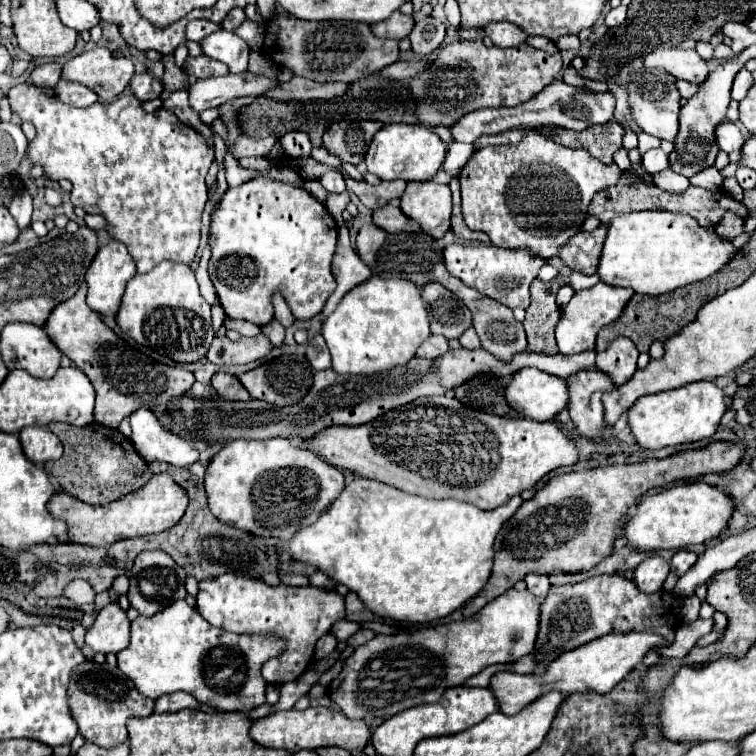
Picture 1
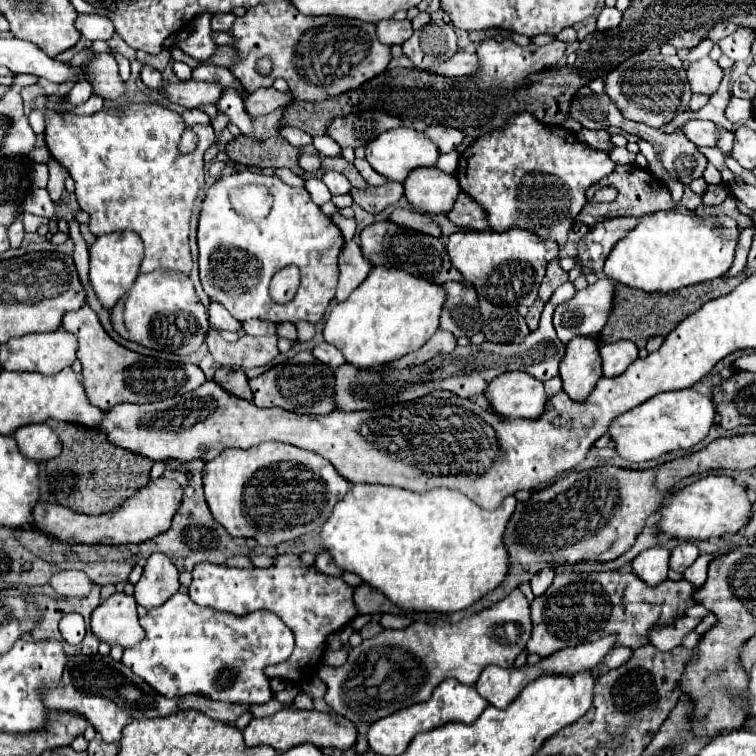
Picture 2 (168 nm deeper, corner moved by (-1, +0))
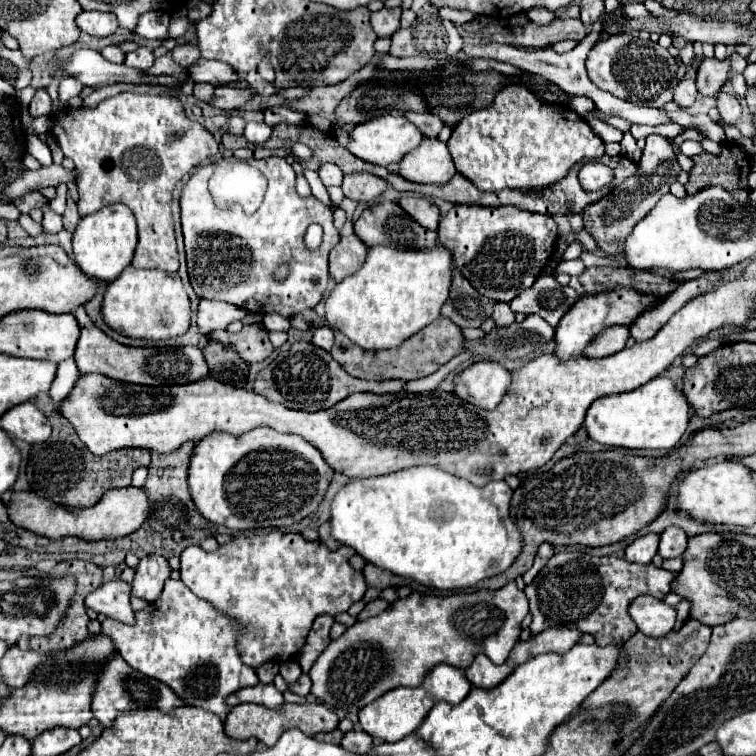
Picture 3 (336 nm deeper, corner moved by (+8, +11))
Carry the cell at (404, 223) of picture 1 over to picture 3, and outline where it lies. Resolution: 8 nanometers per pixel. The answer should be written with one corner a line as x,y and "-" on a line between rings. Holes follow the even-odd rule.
400,198
400,206
424,228
436,230
440,222
440,210
436,204
432,204
426,198

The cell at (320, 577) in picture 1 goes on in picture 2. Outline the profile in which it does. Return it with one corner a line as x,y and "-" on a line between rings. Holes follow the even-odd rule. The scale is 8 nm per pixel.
329,553
317,555
317,559
315,559
315,569
321,571
323,575
331,575
331,577
341,577
341,575
343,575
343,571
331,561
331,555
329,555

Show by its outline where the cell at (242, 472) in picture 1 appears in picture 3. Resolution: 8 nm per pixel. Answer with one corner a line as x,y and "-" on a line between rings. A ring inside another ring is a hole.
254,428
244,436
212,432
194,446
188,468
190,496
198,512
212,524
224,524
232,530
284,528
300,522
318,508
332,478
334,470
326,464
316,446
312,446
298,434
280,434
272,428

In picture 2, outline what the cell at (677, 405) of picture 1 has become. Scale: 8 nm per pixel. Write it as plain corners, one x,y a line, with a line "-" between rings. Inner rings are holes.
681,389
673,393
659,393
635,409
619,415
611,423
609,435
623,459
639,463
675,449
689,449
697,445
709,433
713,421
715,407
711,397
701,395
695,389

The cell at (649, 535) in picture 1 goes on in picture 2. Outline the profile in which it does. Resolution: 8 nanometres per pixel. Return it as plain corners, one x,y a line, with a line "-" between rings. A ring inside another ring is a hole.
707,475
695,483
679,489
671,495
661,511
657,531
683,541
707,541
711,537
721,537
725,533
737,533
743,529
751,511
751,501
747,499
745,487
735,483
725,475

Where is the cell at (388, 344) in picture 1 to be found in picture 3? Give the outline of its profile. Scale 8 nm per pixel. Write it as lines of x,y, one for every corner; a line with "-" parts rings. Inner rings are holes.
382,244
372,246
368,250
364,266
358,272
346,276
342,282
338,282
330,292
326,300
326,320
364,350
394,348
440,316
440,308
448,298
452,268
452,252
448,252
448,248
444,248
442,244
436,244
436,248
428,250
422,248
420,252
388,248

